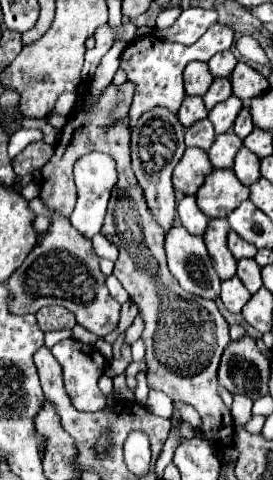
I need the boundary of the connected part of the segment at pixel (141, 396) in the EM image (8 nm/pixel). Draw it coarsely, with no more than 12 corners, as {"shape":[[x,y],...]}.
{"shape":[[137,374],[135,400],[147,404],[147,380],[145,374]]}

